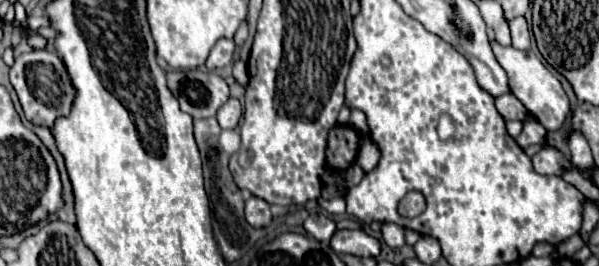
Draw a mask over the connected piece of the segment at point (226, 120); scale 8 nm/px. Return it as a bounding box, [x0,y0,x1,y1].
[216,98,242,128]

